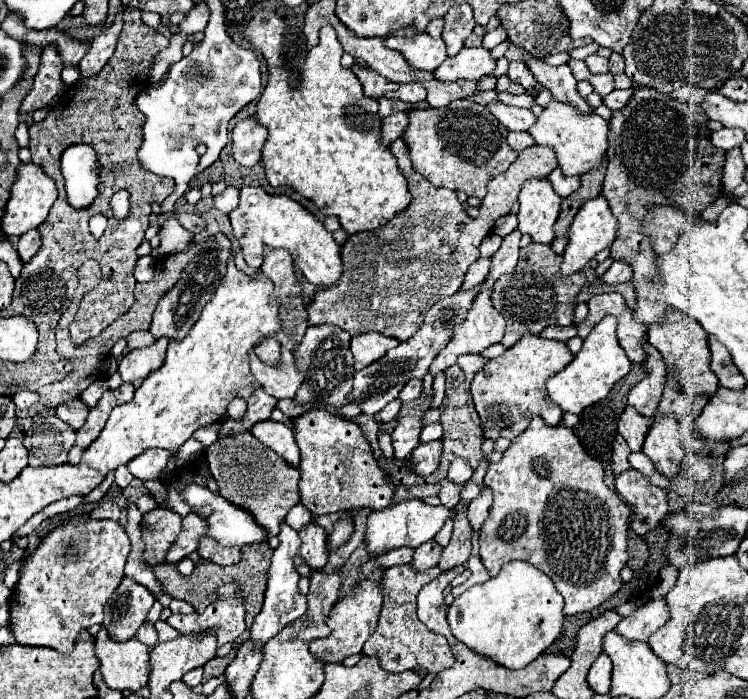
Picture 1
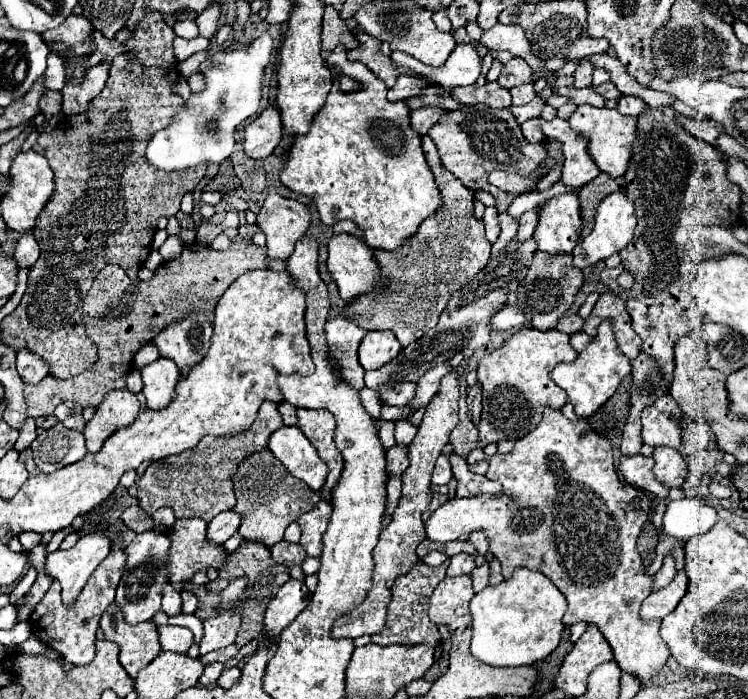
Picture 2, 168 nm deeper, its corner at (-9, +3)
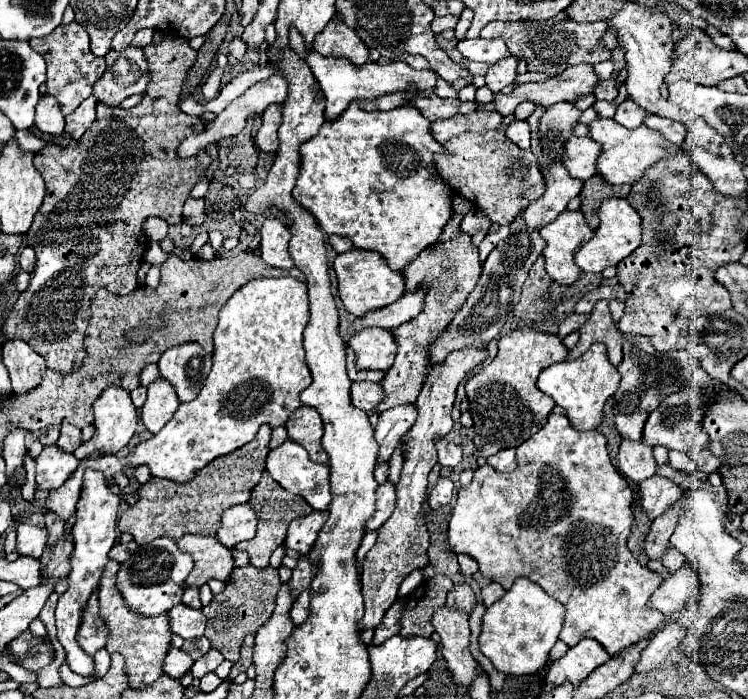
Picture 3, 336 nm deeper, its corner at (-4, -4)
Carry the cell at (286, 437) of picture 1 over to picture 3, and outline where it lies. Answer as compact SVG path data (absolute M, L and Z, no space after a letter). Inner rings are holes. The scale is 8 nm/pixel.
M287 440L279 448L271 450L267 456L267 472L271 478L285 488L291 494L299 494L305 498L305 502L315 508L315 510L327 510L331 504L331 488L329 488L329 466L327 464L317 464L309 460L307 450L303 450L301 444L295 444Z

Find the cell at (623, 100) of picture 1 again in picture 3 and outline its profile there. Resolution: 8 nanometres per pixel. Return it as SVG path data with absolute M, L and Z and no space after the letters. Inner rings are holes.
M627 98L625 102L619 104L615 120L625 128L637 128L643 124L645 116L647 116L647 112L643 108L639 108L639 104L635 104L631 98Z

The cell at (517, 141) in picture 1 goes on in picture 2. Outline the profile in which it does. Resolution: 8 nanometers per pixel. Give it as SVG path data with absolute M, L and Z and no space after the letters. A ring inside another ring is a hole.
M530 119L530 121L522 123L520 127L522 127L522 133L524 133L524 137L526 137L530 143L542 143L542 139L544 139L544 133L542 133L542 129L540 129L540 123L538 123L538 119Z

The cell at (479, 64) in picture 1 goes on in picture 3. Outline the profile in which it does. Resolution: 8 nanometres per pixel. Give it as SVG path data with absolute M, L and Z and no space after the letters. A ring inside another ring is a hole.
M291 28L289 34L289 48L295 48L295 52L305 58L309 64L313 76L323 88L325 94L325 120L335 120L353 100L357 98L379 98L397 90L405 90L411 82L417 84L419 92L433 92L437 84L437 72L433 70L415 70L405 62L389 62L389 64L377 64L377 62L367 62L363 66L355 66L349 60L337 58L337 56L321 56L315 50L307 50L303 36L297 32L297 28Z

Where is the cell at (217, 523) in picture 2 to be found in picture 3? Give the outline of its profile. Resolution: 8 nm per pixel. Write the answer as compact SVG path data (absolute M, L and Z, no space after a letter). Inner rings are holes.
M251 504L231 506L227 512L223 512L223 522L217 532L219 542L225 544L227 548L233 548L243 540L251 540L255 536L257 520L259 518Z

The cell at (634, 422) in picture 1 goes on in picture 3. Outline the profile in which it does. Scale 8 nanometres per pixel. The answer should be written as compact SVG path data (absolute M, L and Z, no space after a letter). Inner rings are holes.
M691 386L691 388L683 388L677 394L671 394L663 400L663 404L659 404L659 408L655 408L643 428L643 440L647 440L647 444L651 446L665 446L669 450L679 450L679 452L689 452L693 450L705 450L709 444L709 436L703 430L703 418L707 412L707 406L717 400L721 396L721 392L717 388L703 388L703 386Z

